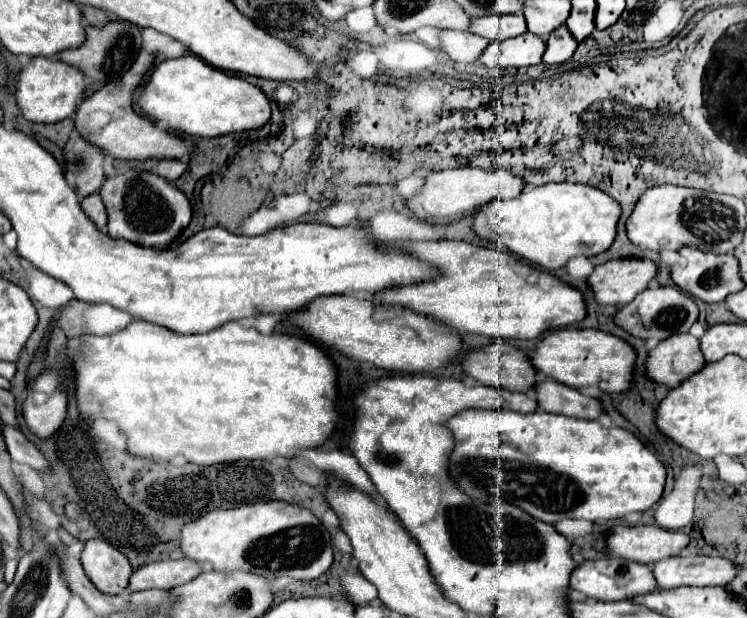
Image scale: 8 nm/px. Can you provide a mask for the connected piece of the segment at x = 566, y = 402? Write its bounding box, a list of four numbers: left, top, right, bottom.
[536,380,606,420]

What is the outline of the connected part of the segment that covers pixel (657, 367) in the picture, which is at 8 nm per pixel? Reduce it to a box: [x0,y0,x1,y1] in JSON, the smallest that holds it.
[646,334,706,388]

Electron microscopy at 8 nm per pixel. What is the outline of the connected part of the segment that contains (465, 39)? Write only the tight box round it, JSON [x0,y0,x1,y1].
[440,30,490,64]

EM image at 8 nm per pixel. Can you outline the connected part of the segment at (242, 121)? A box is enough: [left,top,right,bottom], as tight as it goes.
[140,54,272,138]

